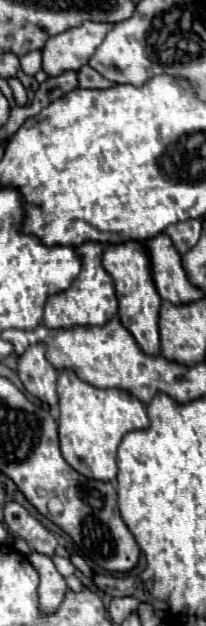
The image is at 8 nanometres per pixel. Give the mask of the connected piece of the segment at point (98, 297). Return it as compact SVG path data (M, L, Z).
M87 241L79 245L75 251L81 259L81 273L75 277L69 289L47 297L47 303L45 303L43 323L51 329L65 329L65 327L69 329L73 325L105 325L117 313L115 283L101 265L103 245L95 241Z

